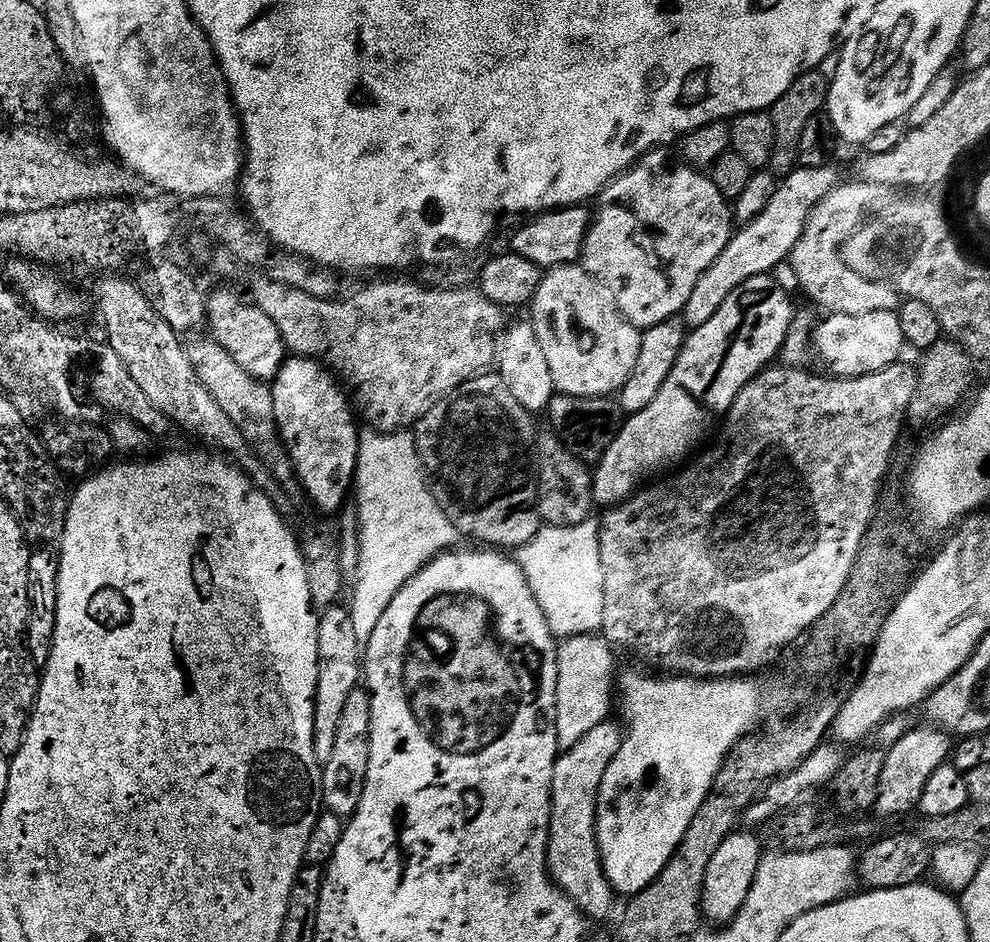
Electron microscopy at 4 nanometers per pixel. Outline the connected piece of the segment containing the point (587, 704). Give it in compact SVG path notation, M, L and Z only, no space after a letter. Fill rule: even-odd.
M581 634L575 639L569 639L559 649L558 655L561 658L561 670L556 673L556 708L554 708L556 735L560 739L559 747L570 750L576 743L580 742L584 735L606 720L604 714L604 699L608 696L608 668L600 664L600 648L591 640L587 634Z

